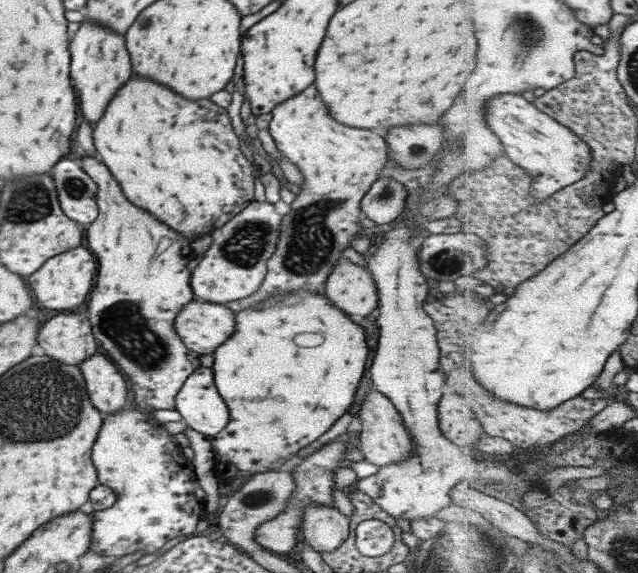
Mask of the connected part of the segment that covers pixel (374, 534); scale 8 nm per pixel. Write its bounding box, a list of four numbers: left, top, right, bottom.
[355,520,394,557]

